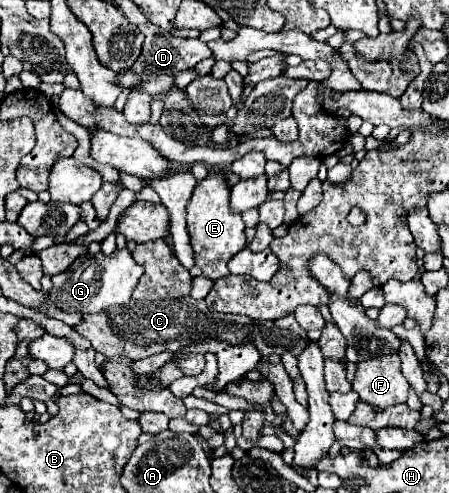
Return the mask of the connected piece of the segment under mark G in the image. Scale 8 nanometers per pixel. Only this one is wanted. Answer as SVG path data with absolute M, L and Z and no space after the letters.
M127 248L115 250L111 256L85 254L79 256L69 270L59 276L53 276L53 290L49 292L51 302L63 312L81 312L81 314L97 314L105 312L111 306L121 306L131 298L135 284L139 282L143 268L133 260Z

